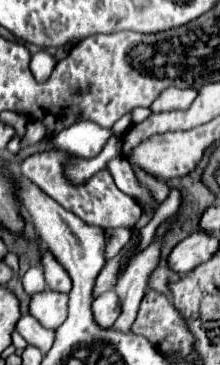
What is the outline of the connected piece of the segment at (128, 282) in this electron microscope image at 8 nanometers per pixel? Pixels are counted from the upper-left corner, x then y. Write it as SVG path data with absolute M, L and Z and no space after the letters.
M153 240L153 244L147 250L143 250L141 254L137 254L131 260L125 274L119 278L115 292L119 296L121 314L115 320L115 324L111 326L113 330L131 332L131 324L135 322L137 312L139 312L139 302L145 296L149 276L151 276L153 268L157 266L157 262L159 262L159 242Z

